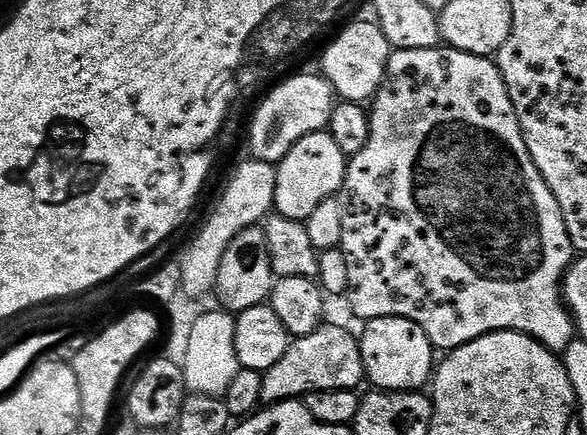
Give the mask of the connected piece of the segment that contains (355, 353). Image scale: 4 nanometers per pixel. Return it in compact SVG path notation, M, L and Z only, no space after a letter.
M331 323L321 325L310 335L295 338L289 344L286 355L282 355L282 359L278 359L278 363L274 363L274 367L270 367L263 375L264 403L295 401L318 391L359 390L360 384L365 384L366 381L364 360L357 334L347 333L342 326Z

